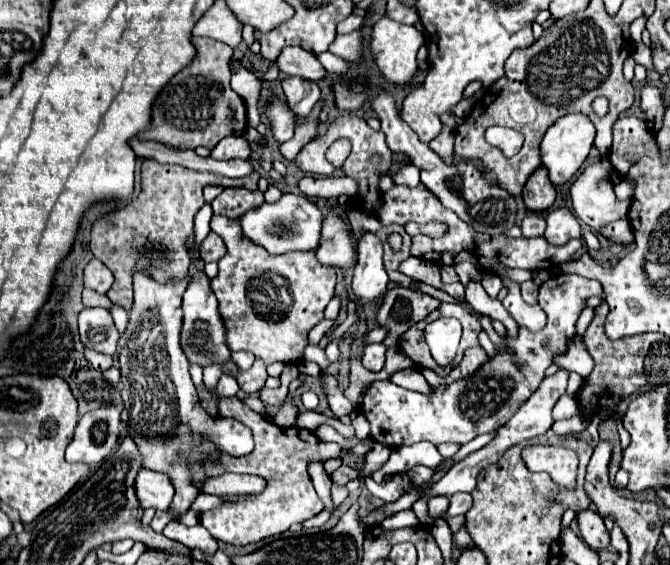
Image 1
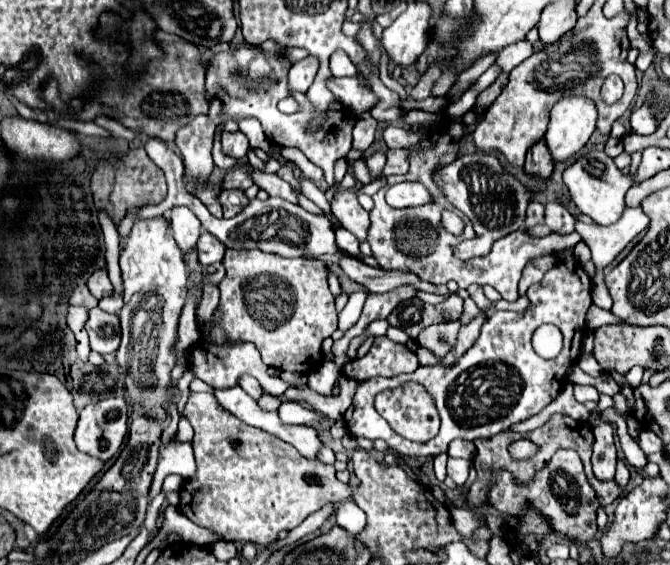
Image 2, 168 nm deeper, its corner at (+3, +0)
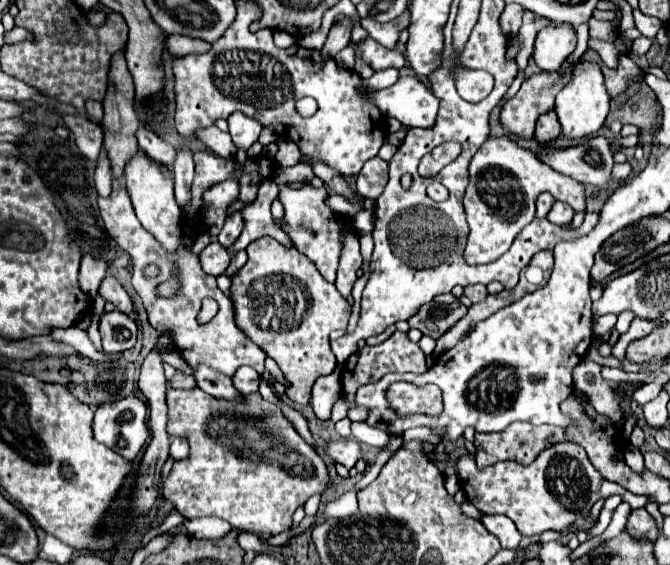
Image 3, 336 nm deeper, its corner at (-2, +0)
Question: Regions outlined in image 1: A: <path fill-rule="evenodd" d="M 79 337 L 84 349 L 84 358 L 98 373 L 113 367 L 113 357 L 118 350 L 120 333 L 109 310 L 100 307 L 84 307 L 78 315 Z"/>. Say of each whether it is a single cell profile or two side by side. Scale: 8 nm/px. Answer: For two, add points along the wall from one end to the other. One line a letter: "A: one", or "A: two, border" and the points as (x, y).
A: two, border (85, 349), (91, 348), (111, 355)

